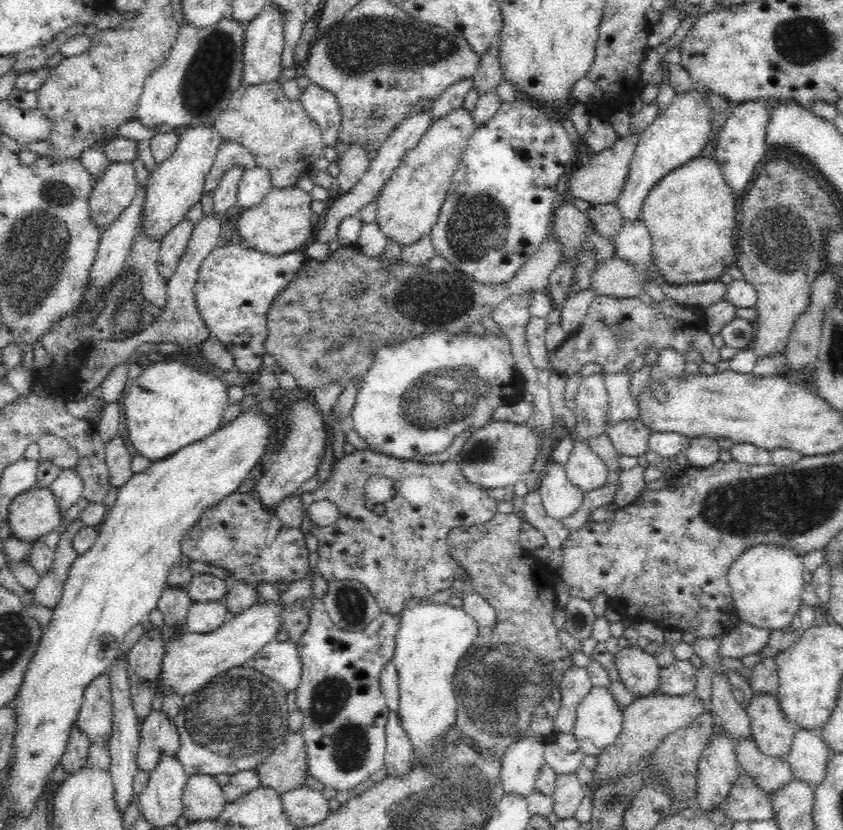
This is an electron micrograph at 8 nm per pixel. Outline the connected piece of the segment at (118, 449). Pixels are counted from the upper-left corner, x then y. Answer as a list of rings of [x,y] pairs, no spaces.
[[[120,433],[105,442],[105,454],[112,487],[120,489],[135,474],[130,466],[132,456]]]

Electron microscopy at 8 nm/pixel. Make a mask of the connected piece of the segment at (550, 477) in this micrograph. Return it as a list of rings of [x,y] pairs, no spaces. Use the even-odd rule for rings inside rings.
[[[550,460],[544,466],[536,491],[542,496],[548,516],[561,523],[580,510],[586,496],[570,482],[566,466]]]

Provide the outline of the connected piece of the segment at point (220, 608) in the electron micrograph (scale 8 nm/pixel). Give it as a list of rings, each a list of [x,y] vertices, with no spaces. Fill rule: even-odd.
[[[194,601],[188,608],[185,626],[188,633],[206,634],[220,628],[230,615],[224,601]]]

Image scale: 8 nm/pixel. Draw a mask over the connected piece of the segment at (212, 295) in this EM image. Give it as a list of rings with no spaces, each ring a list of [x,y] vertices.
[[[230,242],[225,246],[218,245],[202,260],[194,287],[197,309],[212,336],[226,344],[234,354],[237,370],[256,373],[263,368],[262,342],[266,337],[268,306],[309,259],[302,252],[272,255],[248,248],[242,242]]]

